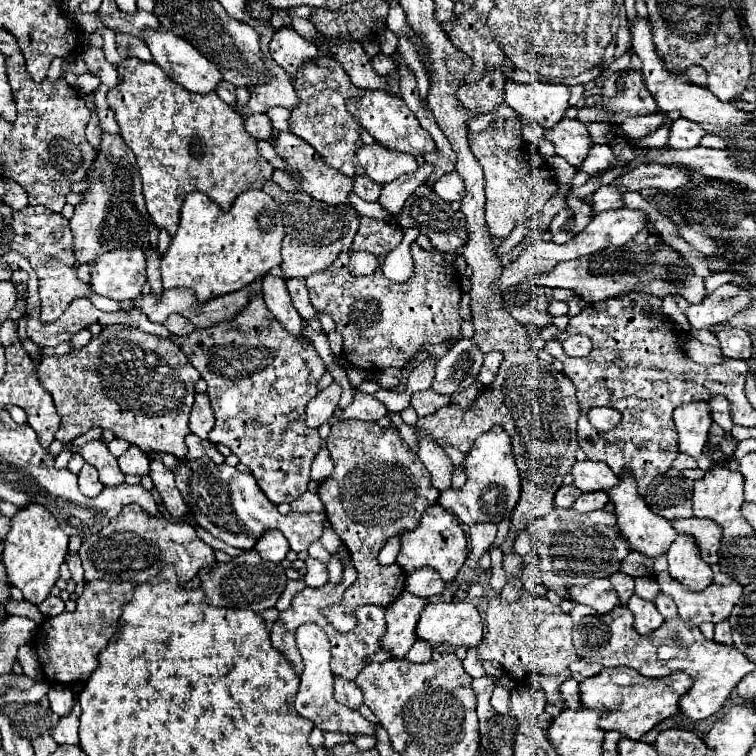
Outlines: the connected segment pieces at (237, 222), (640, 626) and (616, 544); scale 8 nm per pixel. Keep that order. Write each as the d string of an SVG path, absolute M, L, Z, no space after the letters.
M245 190L229 212L223 212L203 192L189 192L181 208L177 234L171 238L167 252L161 254L163 288L193 290L199 304L237 292L281 264L281 240L283 218L279 206L263 190Z
M631 596L629 604L635 616L635 630L639 634L651 634L653 630L657 630L663 624L663 616L657 612L655 604L649 600L643 600L639 596Z
M555 508L547 516L533 520L529 526L529 536L535 544L537 556L543 560L551 558L551 568L557 574L611 576L619 570L621 560L627 556L627 548L621 540L617 540L617 534L619 528L615 524L615 514L605 510L579 514L575 508Z

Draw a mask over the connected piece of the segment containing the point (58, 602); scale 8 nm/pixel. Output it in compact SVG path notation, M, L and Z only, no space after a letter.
M50 595L38 605L38 608L43 615L53 617L61 614L65 610L65 603L60 597Z

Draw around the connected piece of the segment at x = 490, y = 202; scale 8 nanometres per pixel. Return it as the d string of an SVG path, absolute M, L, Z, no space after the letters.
M495 120L493 130L469 132L469 148L485 172L485 224L491 236L507 238L513 226L543 210L543 204L557 192L557 182L549 174L537 148L521 136L519 120Z

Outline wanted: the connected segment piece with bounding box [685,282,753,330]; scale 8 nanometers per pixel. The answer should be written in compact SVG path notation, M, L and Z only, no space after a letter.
M727 282L719 286L713 294L709 294L703 302L689 306L685 310L685 316L693 330L699 328L711 328L715 324L723 324L733 318L733 314L743 312L753 302L753 296L747 288L737 286L733 282Z

